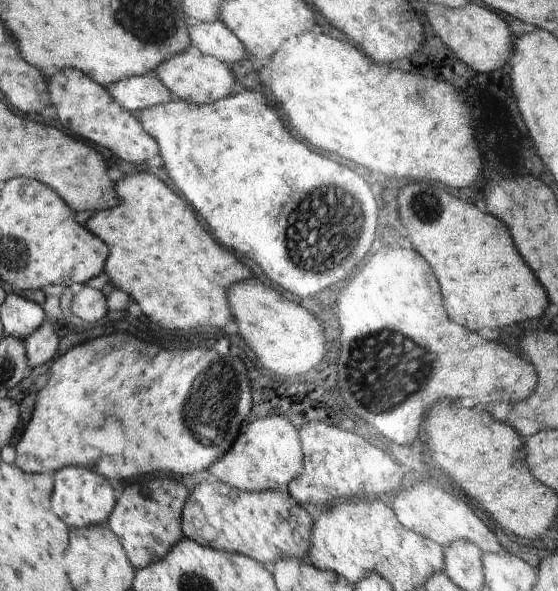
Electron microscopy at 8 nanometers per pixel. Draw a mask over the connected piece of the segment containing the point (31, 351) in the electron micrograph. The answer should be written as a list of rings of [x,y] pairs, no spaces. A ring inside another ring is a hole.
[[[46,321],[43,325],[29,333],[24,339],[26,347],[27,365],[31,367],[39,367],[43,363],[47,363],[51,357],[55,357],[57,347],[59,347],[59,337],[55,335],[55,327]]]

